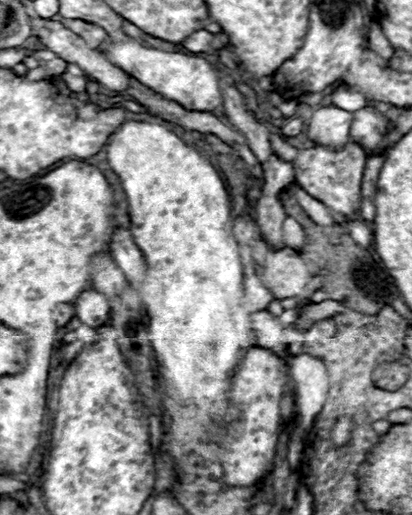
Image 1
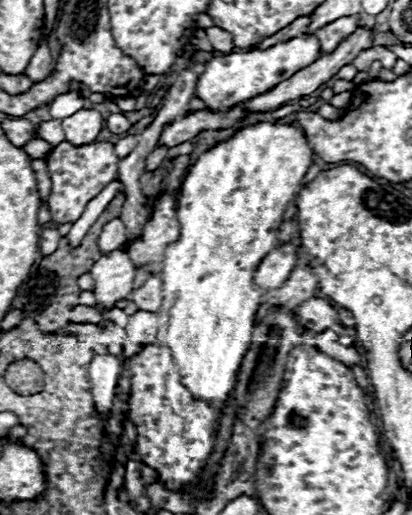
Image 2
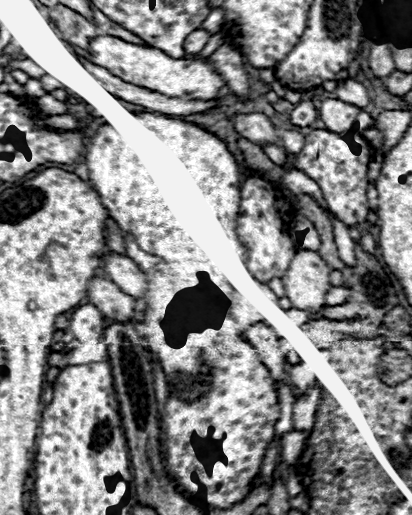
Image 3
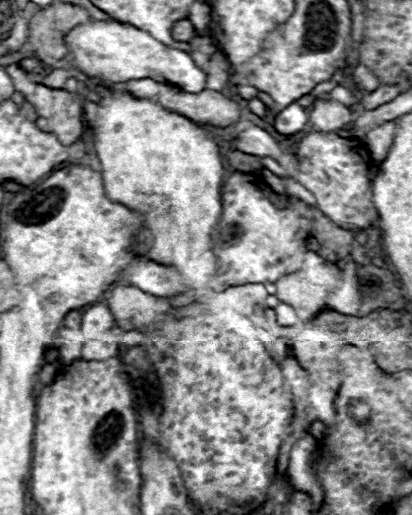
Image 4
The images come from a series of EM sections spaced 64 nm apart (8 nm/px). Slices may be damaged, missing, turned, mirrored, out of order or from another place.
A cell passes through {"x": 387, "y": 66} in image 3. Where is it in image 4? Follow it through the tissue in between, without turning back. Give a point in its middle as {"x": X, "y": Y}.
{"x": 365, "y": 78}

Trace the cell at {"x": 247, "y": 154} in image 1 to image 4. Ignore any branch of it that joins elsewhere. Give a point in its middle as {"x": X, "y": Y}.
{"x": 335, "y": 170}

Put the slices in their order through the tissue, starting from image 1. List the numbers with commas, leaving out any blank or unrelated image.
1, 2, 3, 4

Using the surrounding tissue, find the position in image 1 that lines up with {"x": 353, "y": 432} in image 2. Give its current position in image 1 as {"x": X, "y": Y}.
{"x": 69, "y": 432}

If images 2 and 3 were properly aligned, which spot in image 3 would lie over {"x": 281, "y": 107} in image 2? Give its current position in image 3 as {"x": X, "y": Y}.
{"x": 136, "y": 106}

